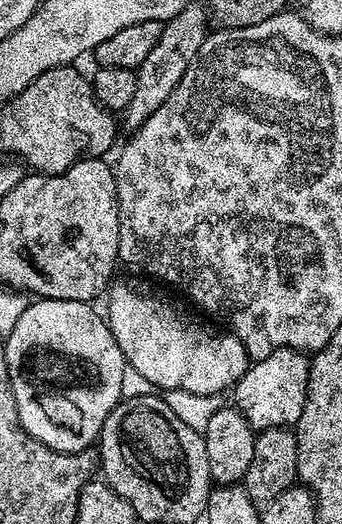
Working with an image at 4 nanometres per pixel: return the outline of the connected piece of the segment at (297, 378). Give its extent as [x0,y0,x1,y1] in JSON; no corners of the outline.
[233,348,311,432]

